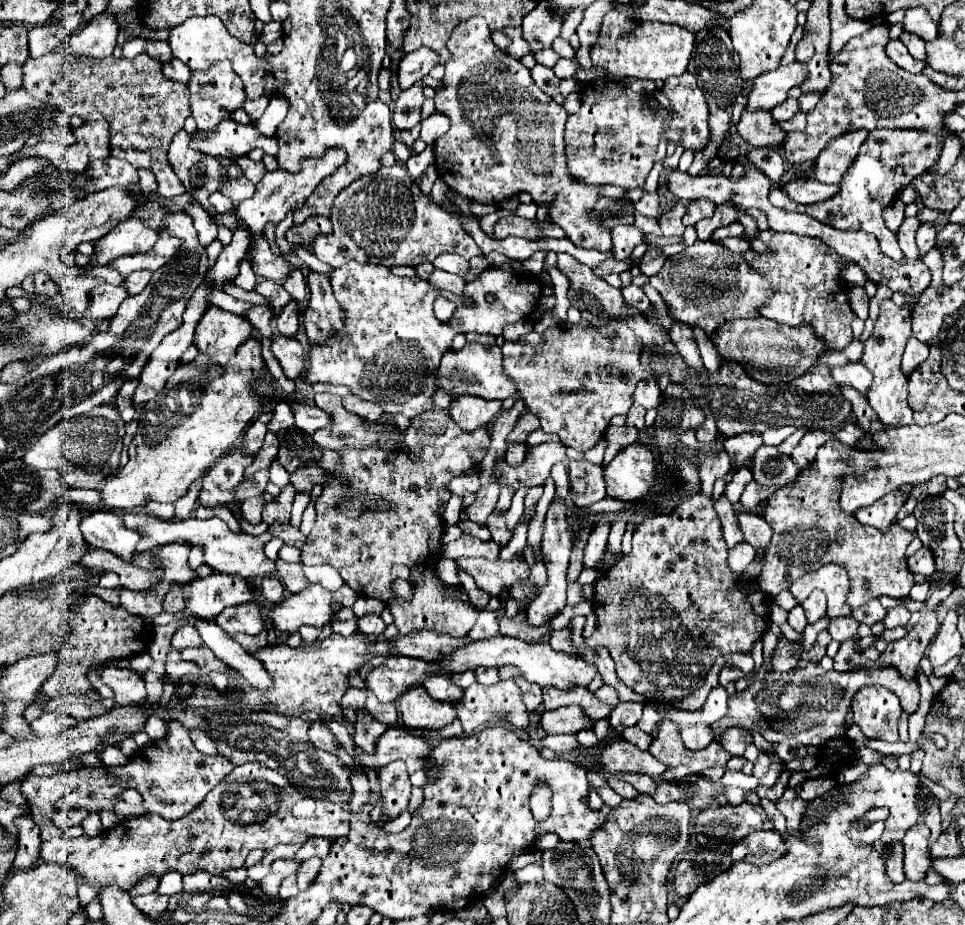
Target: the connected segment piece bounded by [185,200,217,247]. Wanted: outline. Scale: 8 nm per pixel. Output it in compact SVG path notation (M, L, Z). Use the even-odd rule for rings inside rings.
M196 200L187 203L185 212L193 217L195 229L197 229L197 233L199 233L199 237L201 237L201 245L207 247L211 241L215 241L217 233L211 233L211 231L217 231L217 227L215 227L215 223L211 223L207 211L205 211Z

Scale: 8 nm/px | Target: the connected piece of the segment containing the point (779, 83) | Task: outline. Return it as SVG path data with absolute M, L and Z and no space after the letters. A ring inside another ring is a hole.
M799 61L789 67L777 67L775 71L767 71L767 75L759 75L747 95L745 111L771 109L777 103L783 103L787 99L787 91L795 85L801 85L805 77L807 69Z

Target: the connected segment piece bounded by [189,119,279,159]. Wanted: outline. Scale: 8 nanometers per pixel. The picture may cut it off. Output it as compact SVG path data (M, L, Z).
M227 119L223 125L219 125L219 131L215 131L215 135L197 130L197 135L189 146L214 157L219 155L225 159L235 159L237 155L247 155L255 147L261 147L267 155L277 155L279 139L277 135L267 137L259 133L255 125L239 125L233 119Z

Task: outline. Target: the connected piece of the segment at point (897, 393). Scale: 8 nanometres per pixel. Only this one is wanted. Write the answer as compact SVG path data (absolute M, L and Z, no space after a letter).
M891 299L883 301L879 307L879 309L883 309L883 313L875 321L873 335L863 343L865 349L863 349L861 363L873 373L873 383L867 391L867 399L869 399L871 407L875 409L875 413L879 415L879 419L883 419L885 423L889 423L893 427L913 423L911 407L907 405L907 375L901 369L901 355L903 355L903 347L907 345L907 339L911 337L913 307L917 303L919 301L897 307Z

